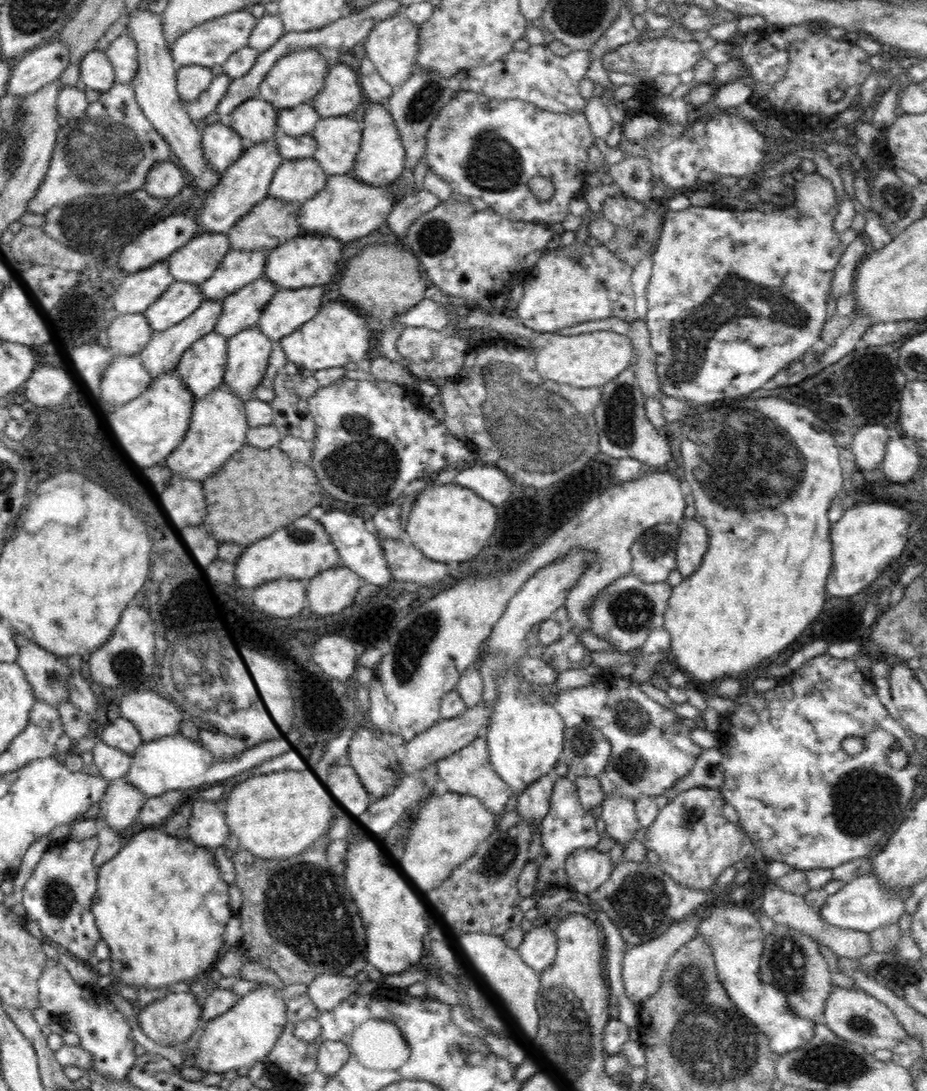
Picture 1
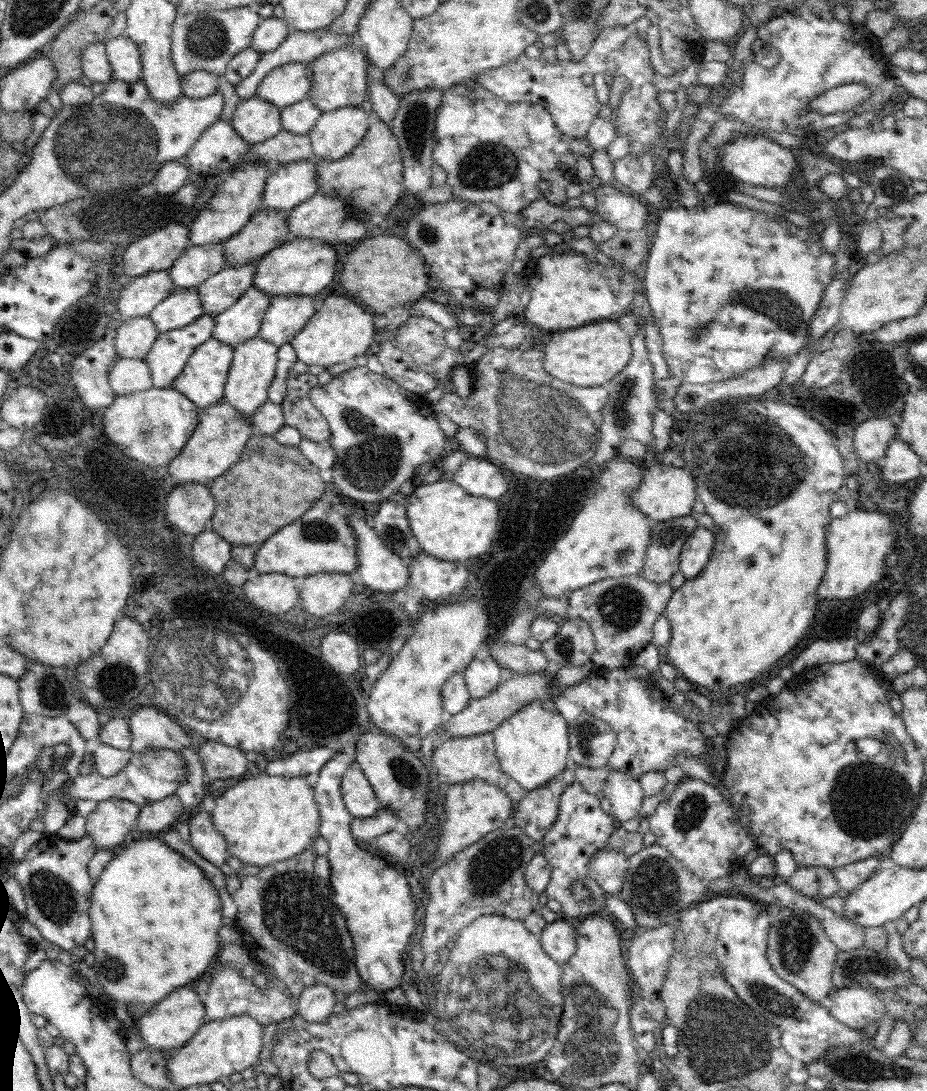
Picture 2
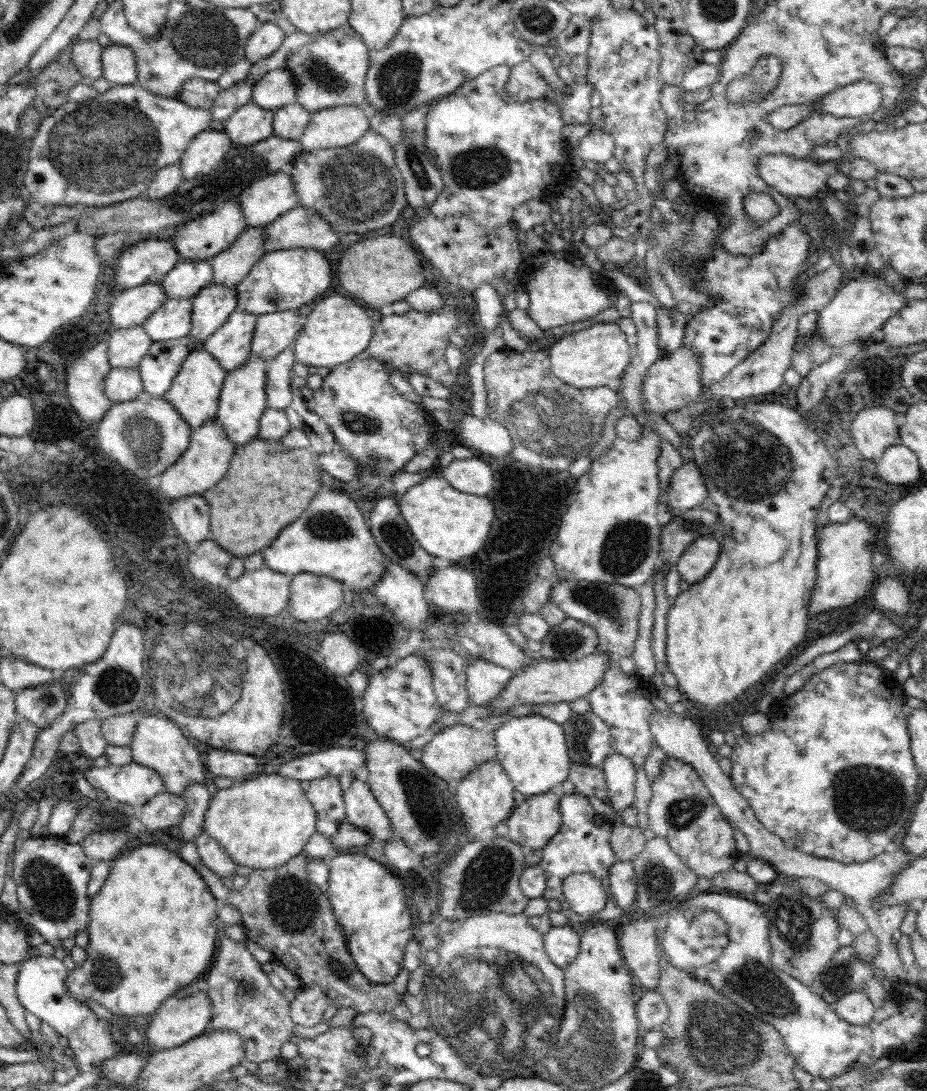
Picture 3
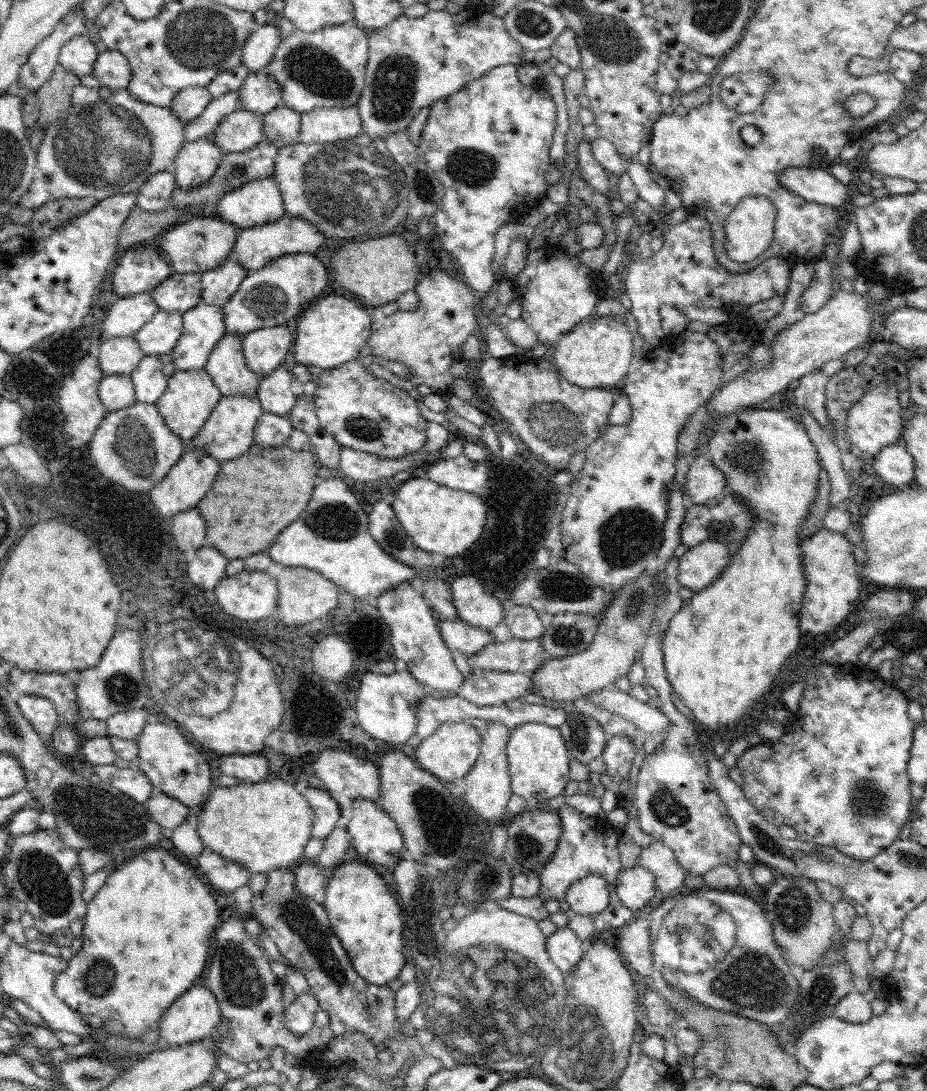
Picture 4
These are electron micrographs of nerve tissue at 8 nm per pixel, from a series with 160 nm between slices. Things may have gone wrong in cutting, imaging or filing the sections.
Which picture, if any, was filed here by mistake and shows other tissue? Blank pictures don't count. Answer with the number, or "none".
none

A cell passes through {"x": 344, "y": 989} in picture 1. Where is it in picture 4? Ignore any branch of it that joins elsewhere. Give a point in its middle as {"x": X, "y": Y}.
{"x": 300, "y": 1016}

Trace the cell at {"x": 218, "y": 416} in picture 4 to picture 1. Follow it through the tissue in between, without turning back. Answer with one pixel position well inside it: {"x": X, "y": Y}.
{"x": 249, "y": 351}

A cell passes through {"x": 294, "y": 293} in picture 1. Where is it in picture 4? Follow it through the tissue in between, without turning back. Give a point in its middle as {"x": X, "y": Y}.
{"x": 264, "y": 351}

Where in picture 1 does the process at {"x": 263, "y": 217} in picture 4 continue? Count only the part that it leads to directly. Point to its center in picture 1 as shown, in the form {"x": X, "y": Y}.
{"x": 296, "y": 181}

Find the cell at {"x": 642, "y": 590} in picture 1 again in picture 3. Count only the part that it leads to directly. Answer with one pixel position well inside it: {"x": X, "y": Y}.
{"x": 613, "y": 610}

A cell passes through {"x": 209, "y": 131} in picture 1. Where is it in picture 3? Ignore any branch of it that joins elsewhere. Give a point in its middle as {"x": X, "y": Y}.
{"x": 202, "y": 156}

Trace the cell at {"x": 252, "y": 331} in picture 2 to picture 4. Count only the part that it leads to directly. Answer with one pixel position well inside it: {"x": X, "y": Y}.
{"x": 227, "y": 367}

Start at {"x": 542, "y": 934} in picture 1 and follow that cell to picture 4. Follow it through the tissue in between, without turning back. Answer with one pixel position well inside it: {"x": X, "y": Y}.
{"x": 565, "y": 948}

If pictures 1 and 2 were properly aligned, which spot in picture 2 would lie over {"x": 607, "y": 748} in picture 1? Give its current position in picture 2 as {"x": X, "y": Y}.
{"x": 616, "y": 742}

